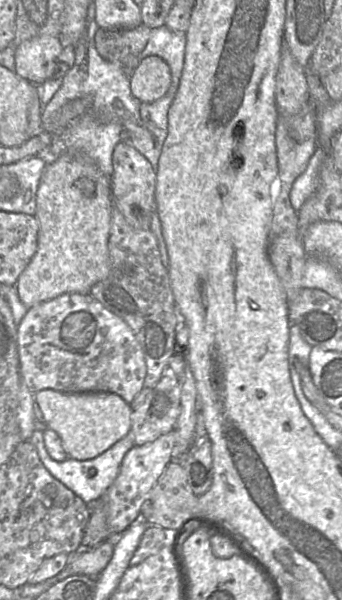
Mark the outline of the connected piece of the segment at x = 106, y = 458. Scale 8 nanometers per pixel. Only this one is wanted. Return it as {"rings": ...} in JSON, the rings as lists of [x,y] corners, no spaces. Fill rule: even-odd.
{"rings":[[[35,430],[29,441],[36,447],[40,460],[51,475],[73,491],[88,505],[93,505],[97,502],[112,485],[119,474],[124,456],[135,446],[134,437],[130,431],[125,437],[95,458],[76,460],[68,457],[62,462],[57,462],[50,457],[46,450],[43,431]]]}

